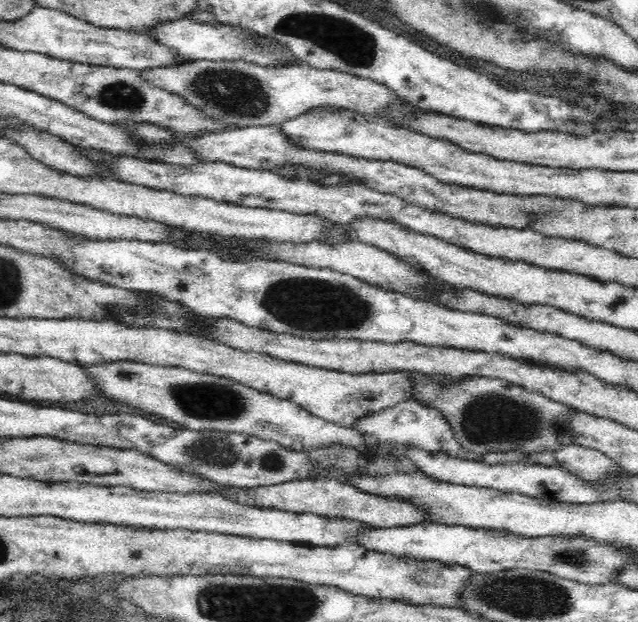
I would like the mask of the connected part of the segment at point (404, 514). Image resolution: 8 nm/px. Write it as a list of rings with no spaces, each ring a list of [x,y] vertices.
[[[335,479],[292,480],[283,484],[256,488],[239,488],[232,485],[220,485],[219,495],[241,505],[269,507],[297,514],[311,513],[326,519],[346,518],[374,528],[395,528],[423,523],[423,511],[401,499],[387,499],[379,495],[360,492],[351,484],[341,483]]]

